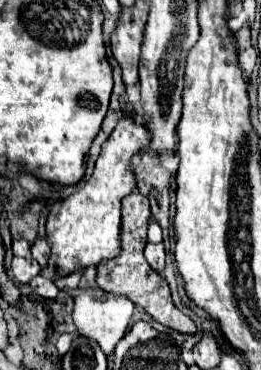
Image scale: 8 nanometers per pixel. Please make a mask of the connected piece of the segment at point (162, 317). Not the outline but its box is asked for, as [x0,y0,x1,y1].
[97,193,195,335]

